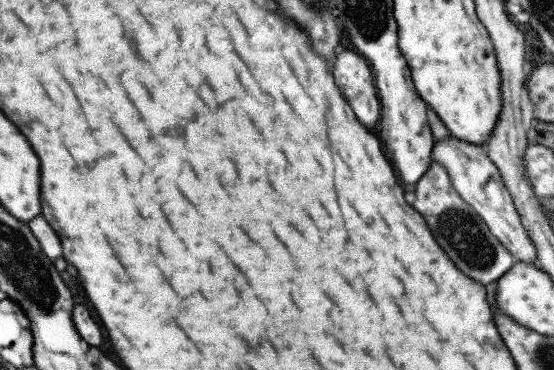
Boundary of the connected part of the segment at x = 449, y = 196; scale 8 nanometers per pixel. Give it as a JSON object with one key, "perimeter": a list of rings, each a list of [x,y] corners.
{"perimeter":[[[432,160],[414,187],[416,187],[414,189],[416,199],[412,207],[426,219],[426,225],[434,235],[438,247],[466,277],[486,285],[500,278],[512,267],[515,258],[490,234],[486,224],[454,191],[446,169],[443,169],[442,165]]]}

